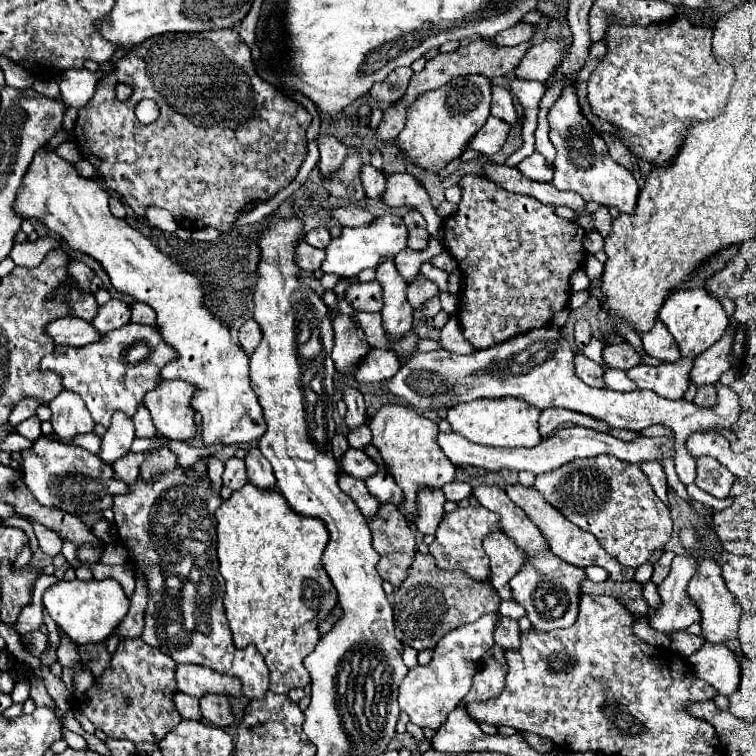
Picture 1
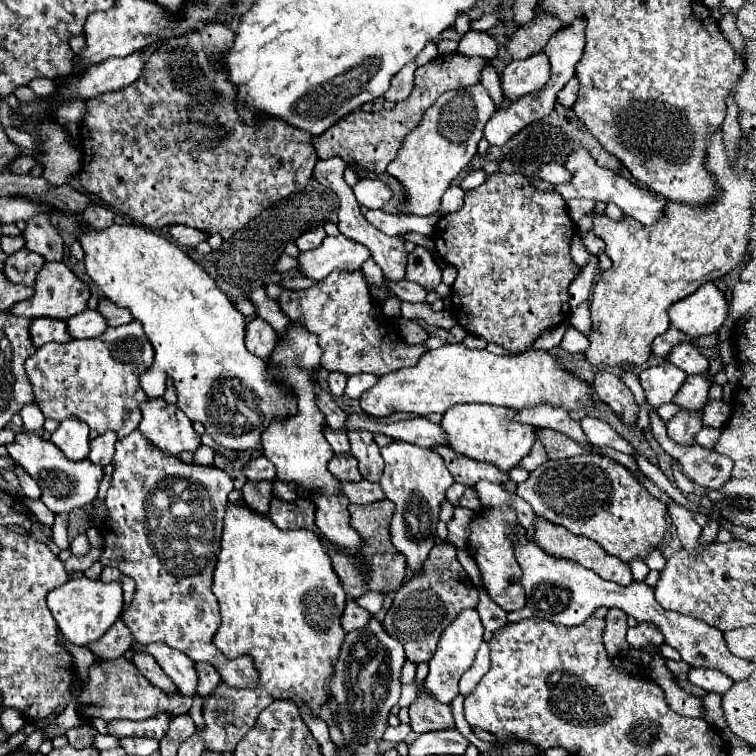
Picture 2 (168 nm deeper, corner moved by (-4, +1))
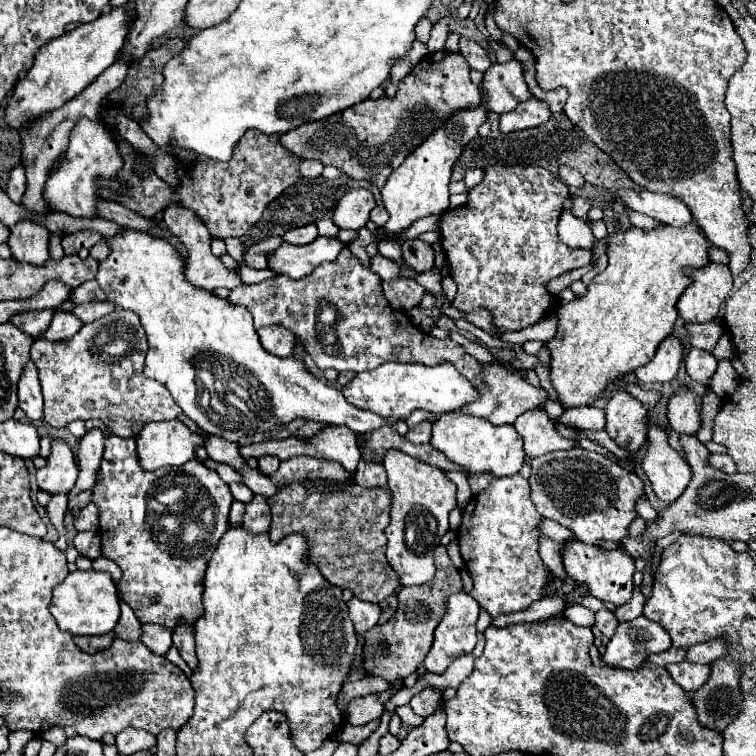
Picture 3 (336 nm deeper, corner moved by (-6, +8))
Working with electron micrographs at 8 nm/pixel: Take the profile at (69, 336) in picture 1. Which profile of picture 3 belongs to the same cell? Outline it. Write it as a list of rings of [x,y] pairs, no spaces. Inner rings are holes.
[[[45,309],[45,311],[19,311],[19,313],[11,315],[9,323],[19,327],[27,335],[39,337],[47,329],[47,323],[51,323],[51,315],[53,315],[51,309]]]

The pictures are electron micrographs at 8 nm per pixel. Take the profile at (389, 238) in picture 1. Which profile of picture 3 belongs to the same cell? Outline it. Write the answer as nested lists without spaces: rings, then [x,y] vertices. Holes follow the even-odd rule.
[[[317,237],[313,243],[303,247],[283,243],[271,255],[267,255],[267,267],[273,273],[301,279],[303,275],[309,275],[317,265],[337,259],[343,247],[345,243],[337,241],[335,237]]]

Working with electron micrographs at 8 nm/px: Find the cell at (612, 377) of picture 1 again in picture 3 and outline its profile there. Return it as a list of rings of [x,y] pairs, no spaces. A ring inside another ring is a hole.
[[[711,455],[709,457],[709,463],[717,469],[721,469],[723,473],[735,473],[737,467],[735,467],[735,461],[729,457],[729,455]]]

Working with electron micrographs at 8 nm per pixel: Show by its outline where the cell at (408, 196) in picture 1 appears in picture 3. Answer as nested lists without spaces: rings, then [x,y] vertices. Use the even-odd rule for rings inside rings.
[[[351,189],[341,197],[333,213],[333,223],[339,229],[359,231],[369,221],[369,213],[373,207],[375,199],[367,189]]]

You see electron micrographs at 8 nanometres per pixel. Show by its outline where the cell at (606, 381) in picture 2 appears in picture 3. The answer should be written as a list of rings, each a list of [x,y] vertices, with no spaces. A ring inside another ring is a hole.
[[[615,393],[605,407],[607,435],[629,453],[637,453],[647,439],[647,409],[629,393]]]

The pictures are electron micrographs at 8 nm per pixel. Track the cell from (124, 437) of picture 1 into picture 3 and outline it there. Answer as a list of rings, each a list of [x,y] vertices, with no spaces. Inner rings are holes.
[[[91,429],[79,439],[79,443],[77,443],[79,477],[67,495],[68,500],[95,485],[95,473],[99,469],[99,459],[103,459],[103,441],[105,441],[105,435],[101,429]]]

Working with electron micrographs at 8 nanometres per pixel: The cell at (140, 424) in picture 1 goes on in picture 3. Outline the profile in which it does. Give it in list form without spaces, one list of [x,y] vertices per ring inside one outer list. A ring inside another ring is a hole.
[[[115,435],[109,437],[109,439],[105,439],[105,453],[103,453],[103,461],[101,461],[99,471],[101,471],[101,473],[99,473],[99,479],[97,479],[95,487],[93,487],[93,499],[91,499],[91,501],[99,507],[99,537],[101,537],[101,541],[103,541],[103,557],[113,559],[113,561],[119,565],[119,569],[123,571],[123,577],[121,577],[121,581],[119,581],[119,589],[121,589],[123,601],[135,611],[135,615],[137,615],[137,619],[139,619],[141,623],[157,623],[157,625],[163,625],[163,627],[167,627],[167,629],[175,627],[177,619],[191,619],[191,623],[195,623],[195,621],[199,619],[199,615],[203,615],[203,603],[201,603],[201,599],[203,599],[203,571],[207,569],[207,559],[213,555],[213,551],[215,551],[219,539],[221,539],[223,533],[229,529],[229,525],[227,525],[227,511],[229,511],[229,507],[231,507],[231,503],[233,503],[229,485],[227,485],[225,481],[221,481],[221,477],[217,475],[217,471],[205,467],[199,459],[187,461],[183,467],[165,467],[165,469],[159,469],[159,471],[153,471],[153,473],[143,471],[143,469],[139,467],[137,455],[135,455],[135,441],[133,441],[133,439],[121,439],[121,437],[115,437]],[[163,485],[167,485],[167,489],[169,489],[169,487],[179,487],[179,489],[183,491],[183,497],[181,497],[179,501],[171,503],[171,505],[163,505],[163,503],[157,499],[157,495],[163,491]],[[191,495],[193,495],[193,497],[191,497]],[[147,497],[149,497],[149,503],[147,503]],[[199,499],[201,499],[201,505],[195,507],[195,503],[197,503]],[[167,507],[169,507],[169,509],[167,509]]]

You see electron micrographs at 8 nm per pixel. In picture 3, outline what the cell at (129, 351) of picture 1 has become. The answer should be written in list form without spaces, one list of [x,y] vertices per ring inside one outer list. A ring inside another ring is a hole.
[[[117,307],[109,315],[85,323],[79,333],[59,343],[35,339],[31,359],[39,369],[43,389],[43,411],[51,427],[63,429],[75,419],[99,419],[117,437],[137,437],[151,421],[177,419],[179,405],[165,385],[143,375],[147,337],[133,311]]]

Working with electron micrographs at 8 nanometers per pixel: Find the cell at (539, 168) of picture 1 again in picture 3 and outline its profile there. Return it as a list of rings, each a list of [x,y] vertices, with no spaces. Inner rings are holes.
[[[561,167],[559,175],[561,175],[561,179],[563,179],[569,187],[583,187],[583,185],[585,185],[583,177],[579,177],[575,171],[569,171],[567,167]]]

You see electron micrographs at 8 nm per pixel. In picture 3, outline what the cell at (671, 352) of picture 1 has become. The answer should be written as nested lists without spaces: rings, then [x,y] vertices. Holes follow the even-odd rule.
[[[691,349],[691,351],[687,353],[687,357],[685,357],[685,367],[687,367],[687,375],[689,375],[693,381],[697,381],[697,383],[709,387],[711,377],[713,377],[713,373],[715,373],[715,369],[717,369],[717,361],[715,361],[715,357],[713,357],[711,353],[707,353],[707,351]]]

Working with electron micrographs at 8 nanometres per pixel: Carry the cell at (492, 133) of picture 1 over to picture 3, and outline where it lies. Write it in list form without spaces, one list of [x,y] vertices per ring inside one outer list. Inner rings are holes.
[[[531,97],[523,101],[519,107],[515,107],[515,111],[501,115],[499,123],[501,123],[503,133],[511,133],[511,131],[523,131],[523,129],[545,125],[550,117],[549,107],[543,101],[537,101]]]

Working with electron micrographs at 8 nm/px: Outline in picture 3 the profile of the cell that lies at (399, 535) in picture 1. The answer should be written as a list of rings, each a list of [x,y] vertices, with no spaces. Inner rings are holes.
[[[291,483],[281,487],[267,503],[273,517],[269,529],[271,543],[279,543],[291,533],[303,535],[309,545],[309,561],[331,585],[349,589],[357,599],[371,603],[381,603],[399,589],[399,577],[385,559],[385,527],[391,509],[387,487],[383,491],[371,491],[349,483],[335,489],[319,489]]]

